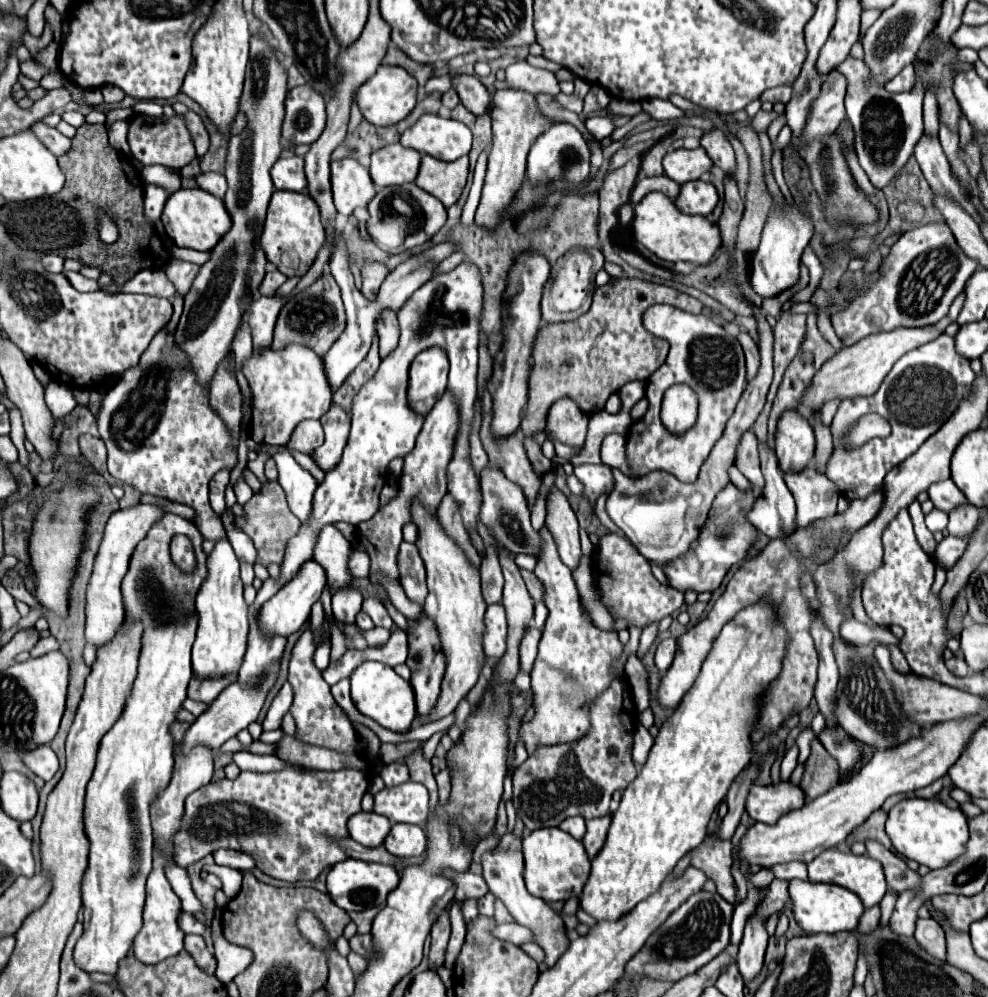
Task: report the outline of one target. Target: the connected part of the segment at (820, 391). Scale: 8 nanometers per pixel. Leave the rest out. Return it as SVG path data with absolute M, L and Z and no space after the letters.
M922 326L922 328L894 328L890 332L880 332L874 336L862 338L858 344L852 344L848 348L842 348L832 360L828 360L818 374L812 380L812 386L806 390L802 404L808 412L808 418L822 408L832 398L850 398L850 396L870 396L876 392L876 388L882 384L886 374L892 370L892 366L910 350L938 338L942 332L938 332L934 326Z

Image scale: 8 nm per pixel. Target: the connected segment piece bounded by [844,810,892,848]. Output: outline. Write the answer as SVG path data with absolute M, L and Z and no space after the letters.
M882 810L872 812L872 816L870 816L862 826L858 826L858 828L846 838L846 844L844 844L844 846L850 848L850 844L856 842L856 840L860 840L860 842L876 840L876 842L880 842L882 846L890 848L892 842L890 842L890 838L888 838L886 832L884 832L884 822L886 822L886 814L884 814Z

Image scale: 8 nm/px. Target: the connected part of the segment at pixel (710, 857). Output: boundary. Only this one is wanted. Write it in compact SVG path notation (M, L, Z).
M708 834L706 840L690 850L690 862L696 868L702 868L710 880L716 882L718 894L734 904L734 894L736 894L736 884L730 872L732 866L732 842L722 840L716 834Z

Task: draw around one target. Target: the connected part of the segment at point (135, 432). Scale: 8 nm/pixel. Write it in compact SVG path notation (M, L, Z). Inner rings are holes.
M166 330L154 336L148 352L140 358L140 364L136 368L128 368L122 380L106 392L98 416L98 428L100 438L108 448L108 470L114 478L132 484L142 494L160 496L194 508L194 524L206 540L216 542L220 536L226 536L220 516L210 508L208 482L218 470L236 466L238 456L230 450L230 432L226 424L220 422L220 416L216 416L208 406L208 384L196 384L186 364L186 356L174 346L174 338L168 336Z

